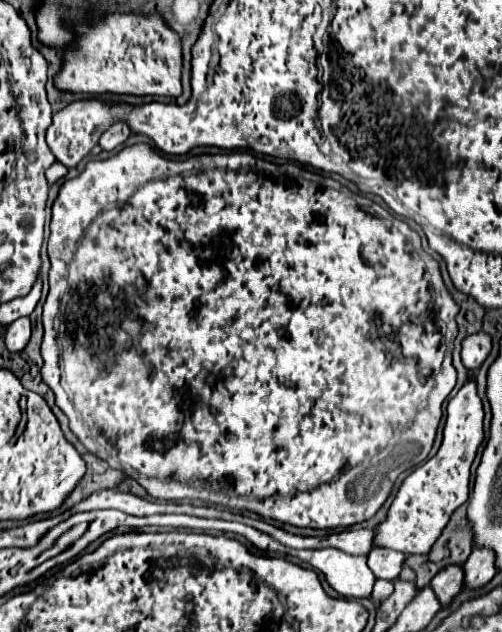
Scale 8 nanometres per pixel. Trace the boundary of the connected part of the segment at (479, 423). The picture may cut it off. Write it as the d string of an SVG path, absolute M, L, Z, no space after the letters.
M468 381L456 397L448 403L448 415L444 425L444 439L438 453L424 465L416 467L400 485L396 499L384 523L378 525L374 545L390 547L402 553L428 553L434 541L440 537L450 515L468 499L470 493L470 467L476 451L484 441L484 409L476 393L476 383Z

